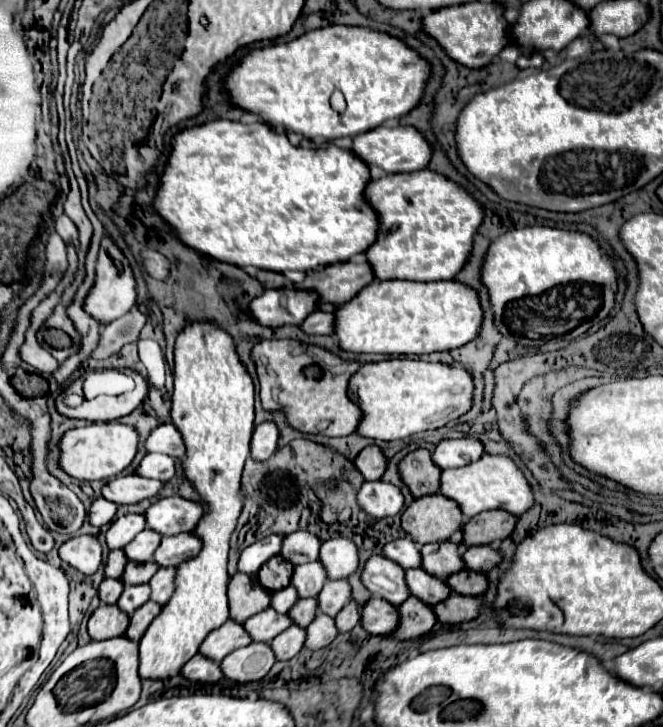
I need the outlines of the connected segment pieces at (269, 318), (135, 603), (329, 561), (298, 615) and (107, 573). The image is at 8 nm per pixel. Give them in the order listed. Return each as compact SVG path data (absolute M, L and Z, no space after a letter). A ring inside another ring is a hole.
M268 289L250 301L248 315L254 323L262 323L262 327L300 325L314 311L316 301L318 295L314 291Z
M134 585L134 587L124 587L120 599L118 599L118 607L126 613L132 615L140 605L144 605L150 597L150 585Z
M350 539L324 541L318 555L328 579L346 579L358 567L358 549Z
M298 599L298 603L294 603L294 607L288 611L290 619L294 619L294 625L298 627L306 627L306 623L310 623L316 615L318 603L316 599Z
M122 549L110 551L110 553L108 553L108 559L106 559L106 565L104 565L104 577L118 579L118 575L122 575L126 563L128 563L128 561L126 561L126 555L124 555Z

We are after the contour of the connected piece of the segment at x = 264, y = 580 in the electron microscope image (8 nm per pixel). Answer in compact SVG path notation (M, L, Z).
M278 555L270 561L266 561L260 571L256 573L256 581L260 587L264 587L266 591L280 591L284 587L290 585L290 577L292 577L292 565L286 563L284 559L280 559Z

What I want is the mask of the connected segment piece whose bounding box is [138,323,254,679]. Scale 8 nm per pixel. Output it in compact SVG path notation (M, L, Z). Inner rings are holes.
M190 323L176 339L174 349L174 393L172 393L172 423L178 427L184 443L186 457L182 459L182 469L194 491L200 495L204 515L194 527L194 535L202 541L202 549L194 559L180 563L174 595L162 605L162 611L150 623L146 633L138 643L138 675L142 679L166 679L178 675L182 663L198 653L204 637L230 619L226 587L228 575L228 549L230 537L236 527L236 519L242 513L244 497L240 493L240 475L244 461L250 455L250 437L254 429L254 385L244 365L236 355L234 341L214 323Z

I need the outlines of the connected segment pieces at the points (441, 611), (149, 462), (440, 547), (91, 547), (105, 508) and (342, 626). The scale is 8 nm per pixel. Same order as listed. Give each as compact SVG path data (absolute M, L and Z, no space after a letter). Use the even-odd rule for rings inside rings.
M450 593L448 599L434 605L436 621L440 621L444 625L456 625L456 623L470 621L470 619L478 617L478 611L480 611L478 597L466 597L466 595L458 595L458 593Z
M148 453L136 467L136 475L146 477L146 479L168 481L174 477L174 459L162 453Z
M458 541L428 543L420 549L420 555L422 555L422 569L438 579L446 579L452 573L464 569L462 545Z
M74 535L58 547L58 555L64 563L78 569L84 575L96 573L102 563L102 547L92 535Z
M98 497L98 499L92 503L90 511L88 511L88 523L94 525L94 527L102 527L102 525L106 525L106 523L112 521L116 509L118 509L116 503L110 503L110 501L106 501L104 497Z
M350 601L346 607L342 607L342 611L336 615L336 627L338 633L348 633L358 621L360 621L360 609L356 601Z

